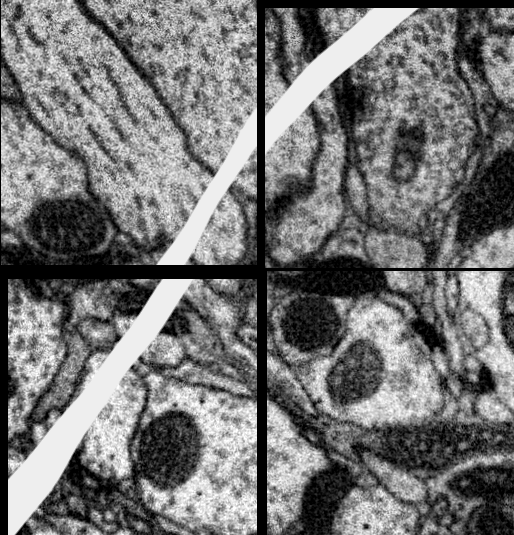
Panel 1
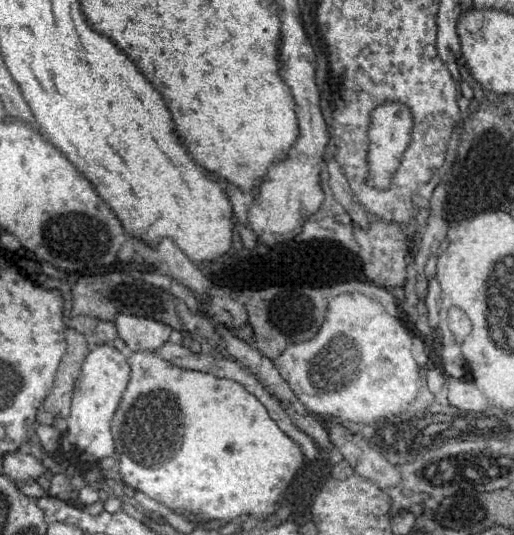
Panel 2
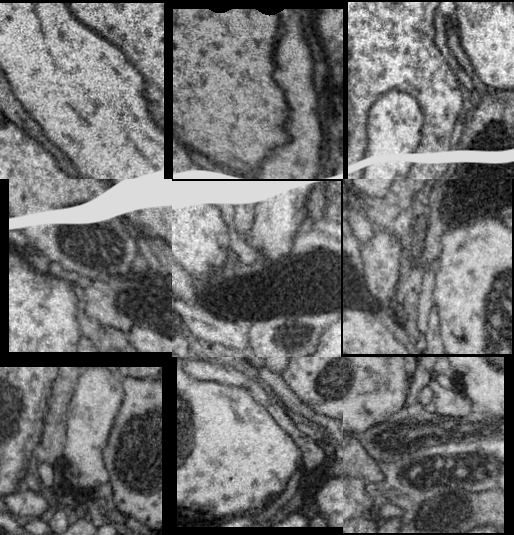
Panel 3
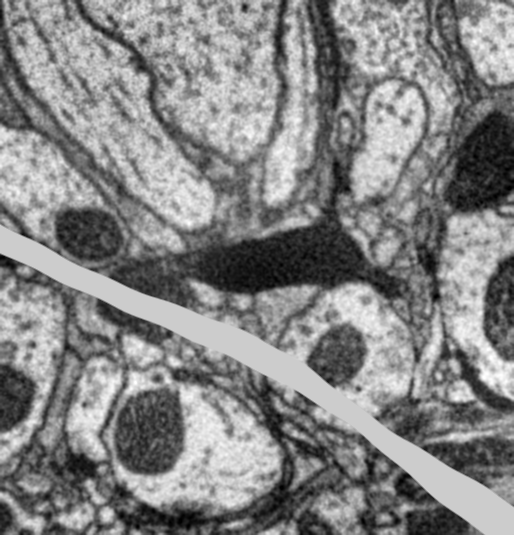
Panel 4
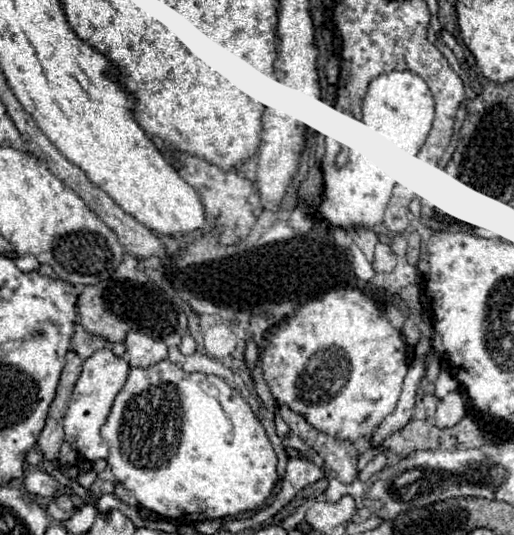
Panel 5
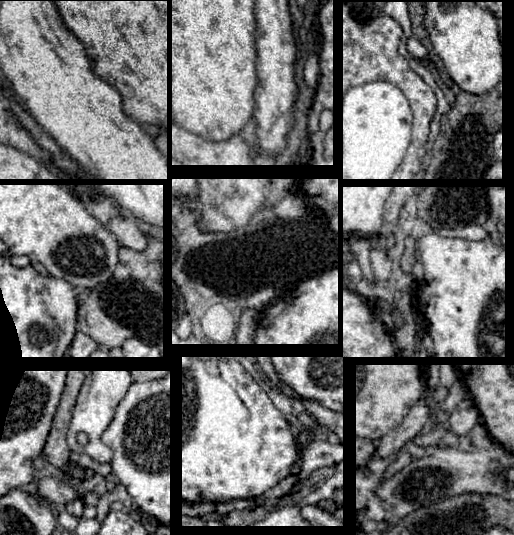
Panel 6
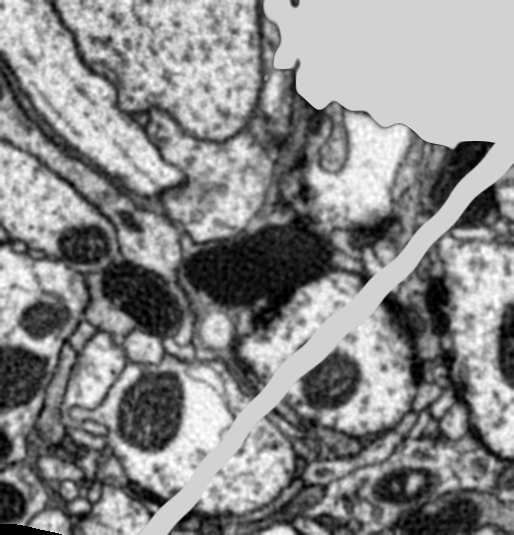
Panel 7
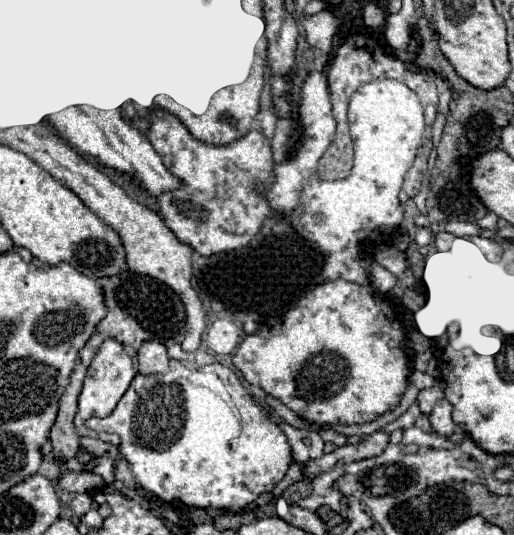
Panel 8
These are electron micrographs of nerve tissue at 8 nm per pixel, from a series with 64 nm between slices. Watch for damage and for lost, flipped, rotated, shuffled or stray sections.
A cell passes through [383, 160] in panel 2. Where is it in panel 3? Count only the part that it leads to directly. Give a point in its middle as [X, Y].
[395, 122]

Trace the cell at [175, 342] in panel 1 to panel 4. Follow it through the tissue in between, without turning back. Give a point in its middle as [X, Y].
[138, 354]

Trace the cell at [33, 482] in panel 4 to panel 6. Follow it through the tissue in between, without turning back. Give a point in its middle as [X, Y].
[58, 493]

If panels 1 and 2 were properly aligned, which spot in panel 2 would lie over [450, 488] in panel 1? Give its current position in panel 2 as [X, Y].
[427, 474]

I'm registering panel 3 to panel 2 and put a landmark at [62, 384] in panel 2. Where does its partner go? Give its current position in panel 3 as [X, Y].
[55, 408]

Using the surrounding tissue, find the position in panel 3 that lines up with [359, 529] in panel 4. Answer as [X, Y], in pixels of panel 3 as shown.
[352, 524]

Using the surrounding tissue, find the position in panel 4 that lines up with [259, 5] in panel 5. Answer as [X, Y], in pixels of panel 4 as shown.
[258, 2]

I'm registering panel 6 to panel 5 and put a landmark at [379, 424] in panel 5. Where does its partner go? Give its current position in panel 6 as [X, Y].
[398, 424]

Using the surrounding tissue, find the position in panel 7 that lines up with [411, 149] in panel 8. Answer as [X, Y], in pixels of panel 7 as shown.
[403, 141]

